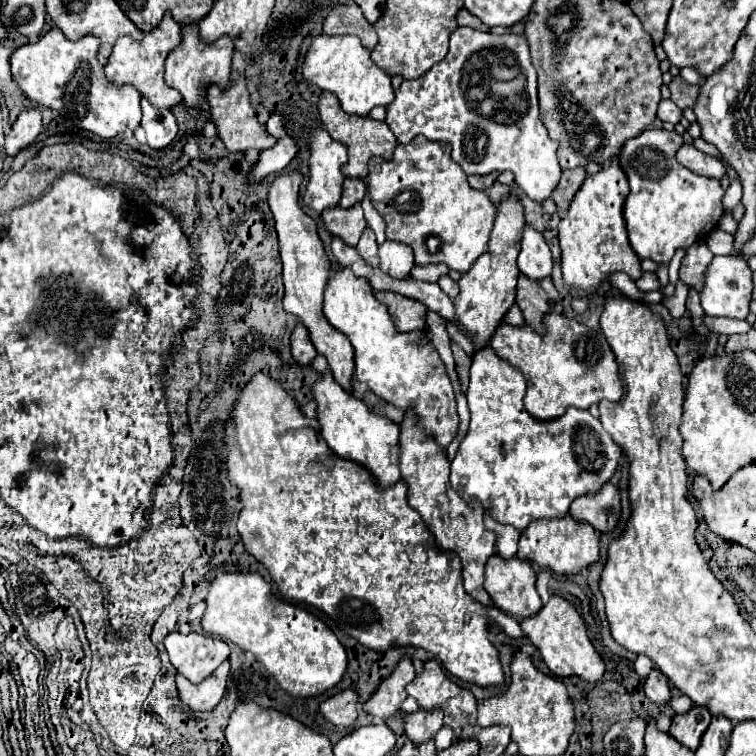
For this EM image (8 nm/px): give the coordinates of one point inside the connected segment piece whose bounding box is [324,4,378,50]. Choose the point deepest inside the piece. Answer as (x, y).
(347, 18)

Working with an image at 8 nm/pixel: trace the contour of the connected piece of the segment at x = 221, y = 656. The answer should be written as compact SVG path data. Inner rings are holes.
M170 632L164 638L164 646L178 674L186 676L194 684L208 678L230 654L230 648L224 640L194 632Z

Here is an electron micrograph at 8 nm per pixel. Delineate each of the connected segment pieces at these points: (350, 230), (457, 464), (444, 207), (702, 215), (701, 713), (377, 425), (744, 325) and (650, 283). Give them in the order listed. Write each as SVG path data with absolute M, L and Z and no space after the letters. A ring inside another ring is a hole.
M354 204L354 208L340 208L340 206L326 208L322 212L322 218L328 232L340 236L350 246L358 244L360 234L366 228L366 218L360 204Z
M490 346L474 354L470 386L466 392L470 428L452 460L450 472L452 488L460 488L462 482L462 494L466 500L476 498L484 508L492 510L494 520L500 524L510 524L518 530L524 530L532 520L564 516L576 496L594 492L600 484L610 480L622 456L620 446L610 438L608 432L604 432L600 420L588 410L568 408L562 416L546 422L532 418L524 410L524 388L526 384L522 372L518 372L514 366L508 366L504 360L498 360Z
M416 136L406 146L398 144L392 160L374 156L368 168L368 192L374 208L386 220L386 236L410 246L416 264L442 262L452 270L468 272L478 256L488 250L496 206L486 192L470 188L466 174L450 158L446 142ZM428 236L440 240L436 252L428 250Z
M644 130L636 138L626 140L620 154L618 154L620 168L624 170L628 184L630 184L630 192L624 202L624 220L626 220L630 246L634 248L634 252L642 260L650 258L656 264L668 264L678 248L686 248L694 242L704 240L716 228L716 224L722 216L722 202L720 200L724 196L724 188L720 186L720 182L716 178L698 176L698 174L690 172L688 168L680 166L674 158L676 150L680 146L682 146L682 136L676 132Z
M694 706L688 714L676 714L672 718L672 726L670 726L670 734L688 750L696 750L700 744L702 734L706 732L710 724L710 714L706 712L706 708L698 708Z
M324 372L312 384L312 396L318 410L320 434L330 446L330 450L342 458L348 458L366 466L378 480L380 488L386 488L392 482L398 482L400 478L400 426L384 416L372 414L362 400L352 398L352 394L346 394L334 382L330 372Z
M704 316L702 322L706 328L710 328L716 334L742 334L742 332L748 332L752 328L746 320L734 320L734 318Z
M644 272L644 274L636 280L636 286L642 286L644 292L654 292L654 290L660 290L660 288L662 288L654 272Z

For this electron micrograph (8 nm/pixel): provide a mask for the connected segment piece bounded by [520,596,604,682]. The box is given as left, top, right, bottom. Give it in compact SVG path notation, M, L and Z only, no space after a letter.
M550 596L548 604L540 608L538 614L522 620L524 636L538 648L542 660L556 676L580 676L590 682L598 682L604 674L604 662L594 650L586 634L586 624L576 612L576 608L562 596Z

